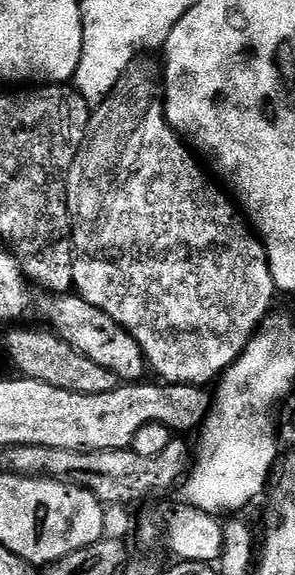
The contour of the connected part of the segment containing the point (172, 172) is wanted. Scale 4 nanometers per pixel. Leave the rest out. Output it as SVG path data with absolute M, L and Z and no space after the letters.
M133 66L128 74L123 75L116 88L91 112L88 138L84 140L84 149L78 153L68 174L68 210L72 212L72 246L74 248L72 281L81 299L102 309L102 313L114 317L118 325L125 327L136 338L144 353L147 366L151 370L153 367L161 375L159 378L165 384L208 385L211 379L212 382L219 380L224 370L236 362L236 358L244 352L253 335L260 330L264 320L268 318L273 310L272 298L277 298L278 295L276 282L270 273L268 254L263 243L260 242L260 236L238 210L237 204L227 194L224 196L208 180L208 175L200 168L199 161L188 152L189 144L168 124L168 117L164 112L164 85L161 72L157 68L155 71L152 67L140 66Z

